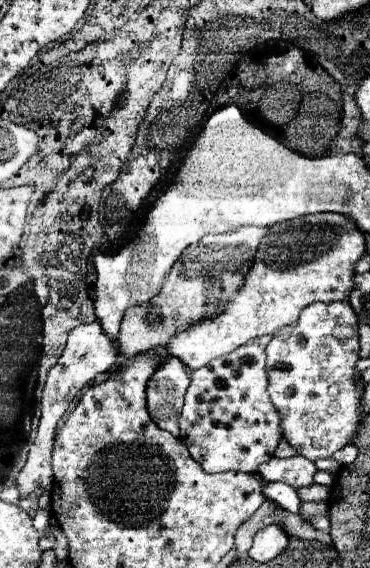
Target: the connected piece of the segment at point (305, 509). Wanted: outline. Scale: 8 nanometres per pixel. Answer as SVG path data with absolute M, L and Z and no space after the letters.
M302 502L300 506L300 514L304 518L312 518L312 516L330 516L330 510L328 510L328 502Z

